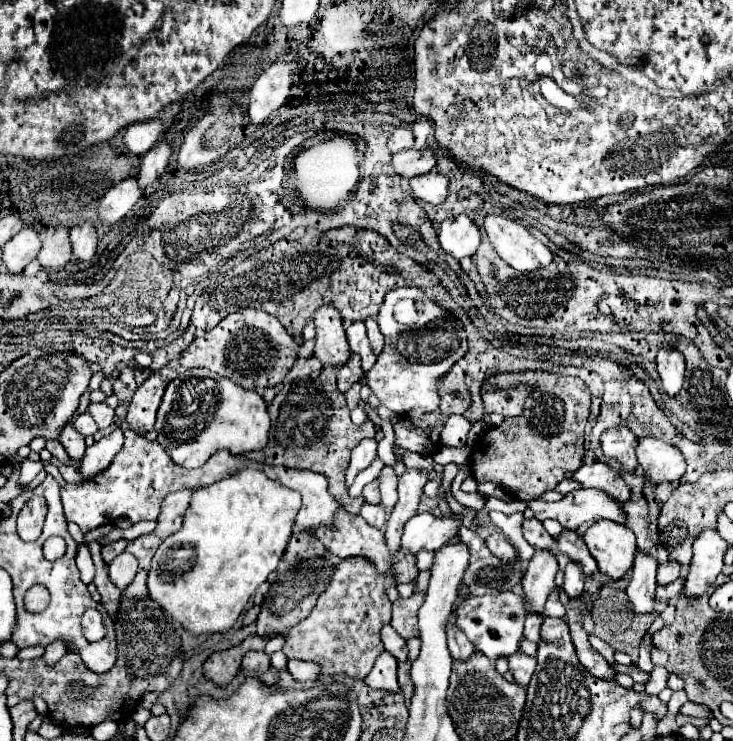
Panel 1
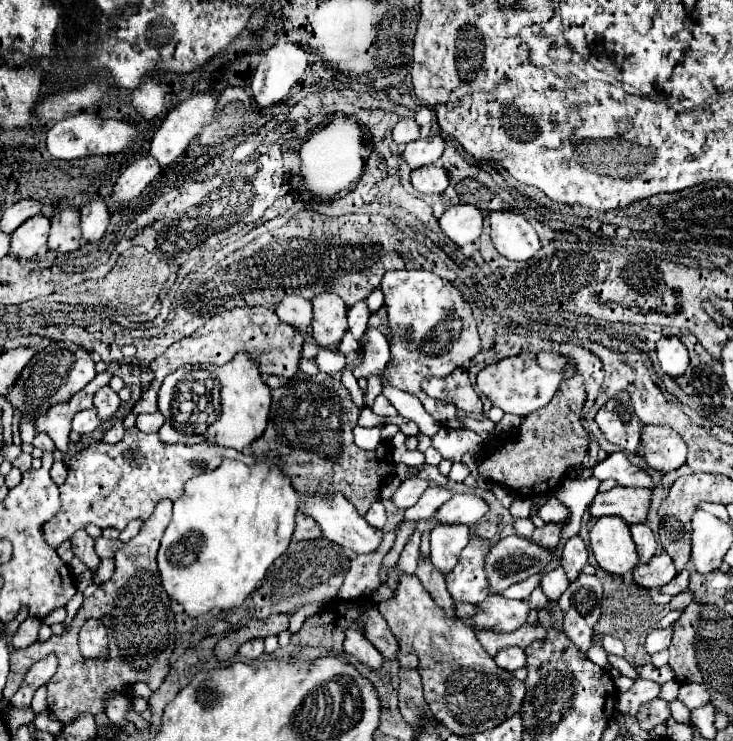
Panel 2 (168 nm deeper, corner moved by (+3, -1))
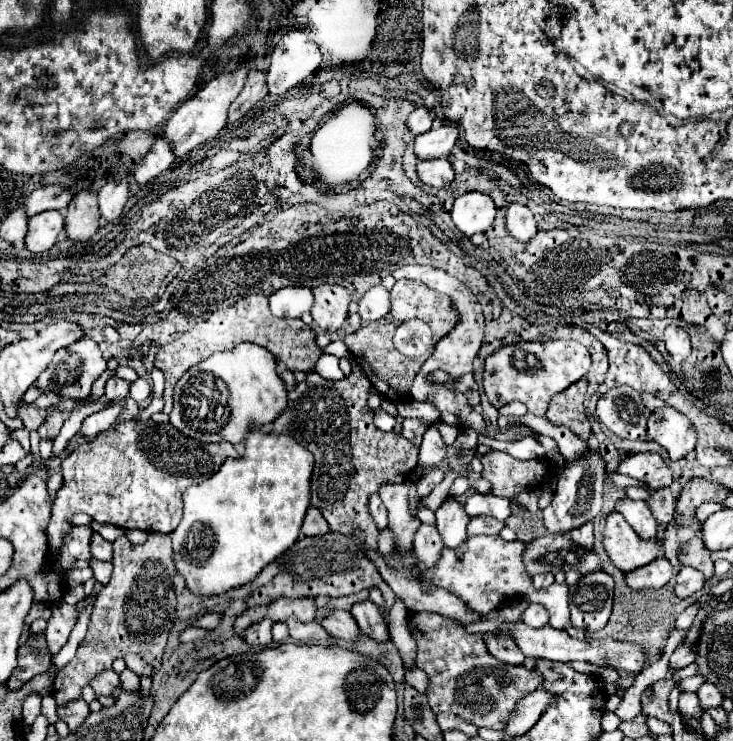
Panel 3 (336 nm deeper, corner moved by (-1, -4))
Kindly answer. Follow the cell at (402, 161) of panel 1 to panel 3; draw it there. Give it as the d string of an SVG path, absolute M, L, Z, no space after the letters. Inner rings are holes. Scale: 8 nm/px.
M443 124L435 130L429 130L415 138L415 156L419 160L435 160L435 158L447 158L447 154L453 150L457 142L457 126L455 124Z

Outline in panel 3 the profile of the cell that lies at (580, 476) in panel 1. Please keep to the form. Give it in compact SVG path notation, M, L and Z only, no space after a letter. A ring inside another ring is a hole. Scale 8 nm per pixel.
M653 452L629 454L625 460L621 460L617 472L643 482L645 486L649 486L649 490L671 486L673 482L671 470L663 464L663 458Z

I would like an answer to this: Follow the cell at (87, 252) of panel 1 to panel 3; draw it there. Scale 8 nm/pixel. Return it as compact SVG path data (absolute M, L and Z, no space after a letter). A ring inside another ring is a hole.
M123 180L123 182L107 182L99 194L99 212L101 212L101 220L107 224L107 222L113 222L119 218L127 198L129 198L129 184Z

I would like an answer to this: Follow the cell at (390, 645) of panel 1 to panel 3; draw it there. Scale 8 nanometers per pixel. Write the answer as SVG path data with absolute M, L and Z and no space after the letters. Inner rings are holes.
M371 600L355 604L351 608L351 614L355 616L355 620L365 636L373 638L375 642L389 642L391 640L389 630L387 630L387 622L385 622L381 610Z

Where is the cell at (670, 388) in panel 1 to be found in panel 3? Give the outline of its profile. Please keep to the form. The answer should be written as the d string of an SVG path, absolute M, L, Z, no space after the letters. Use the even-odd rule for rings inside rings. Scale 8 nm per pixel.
M671 324L665 328L665 336L663 336L665 348L667 352L677 358L677 360L685 360L691 354L691 344L689 344L689 336L683 328Z

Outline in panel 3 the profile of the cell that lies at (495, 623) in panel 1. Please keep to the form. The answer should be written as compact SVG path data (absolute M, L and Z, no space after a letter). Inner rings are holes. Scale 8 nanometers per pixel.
M529 604L527 610L521 614L521 622L525 622L531 628L539 628L547 624L547 612L539 604Z

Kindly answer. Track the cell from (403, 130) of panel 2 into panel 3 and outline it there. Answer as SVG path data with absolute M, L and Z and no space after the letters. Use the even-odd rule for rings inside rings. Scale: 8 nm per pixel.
M415 108L407 118L407 128L415 136L429 132L431 124L433 124L433 116L425 108Z

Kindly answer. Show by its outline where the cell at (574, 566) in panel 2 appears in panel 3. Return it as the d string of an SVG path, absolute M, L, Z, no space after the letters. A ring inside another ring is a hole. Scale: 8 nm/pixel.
M589 522L589 524L583 524L579 530L573 530L569 536L571 536L571 540L573 540L577 546L581 546L581 548L585 548L585 550L591 550L591 548L593 548L595 536L593 536L593 524L591 524L591 522Z

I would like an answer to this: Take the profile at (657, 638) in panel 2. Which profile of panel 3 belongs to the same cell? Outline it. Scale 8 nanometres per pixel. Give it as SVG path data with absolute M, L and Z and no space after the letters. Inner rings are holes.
M697 604L697 606L689 606L687 610L683 610L683 612L677 616L673 628L675 628L675 630L687 630L687 628L691 626L691 622L693 622L693 618L695 618L695 614L697 614L699 608L701 608L701 606Z

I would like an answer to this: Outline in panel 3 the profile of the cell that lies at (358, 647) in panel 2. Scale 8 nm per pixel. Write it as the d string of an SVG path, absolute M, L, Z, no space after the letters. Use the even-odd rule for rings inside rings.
M333 610L331 614L327 614L321 622L321 626L333 636L333 638L343 638L343 640L357 640L361 636L361 630L355 622L355 618L351 616L351 612L343 612L343 610Z

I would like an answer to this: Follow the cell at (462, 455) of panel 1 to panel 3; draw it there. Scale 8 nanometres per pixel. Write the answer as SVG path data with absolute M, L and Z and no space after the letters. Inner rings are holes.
M430 426L426 430L421 448L419 448L419 462L417 462L417 466L421 468L421 472L413 472L411 478L417 478L417 476L425 474L427 470L439 466L443 462L445 454L447 454L447 446L445 446L439 430L435 426Z

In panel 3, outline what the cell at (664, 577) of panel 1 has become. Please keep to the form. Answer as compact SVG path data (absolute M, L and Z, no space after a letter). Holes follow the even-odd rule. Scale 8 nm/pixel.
M657 558L647 566L627 572L625 580L633 590L643 590L643 588L663 588L671 580L671 576L673 566L667 562L667 558Z

